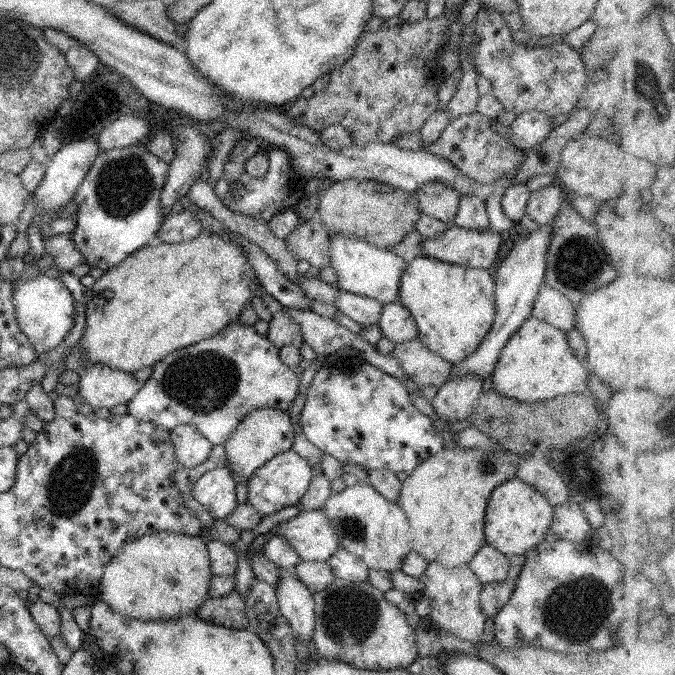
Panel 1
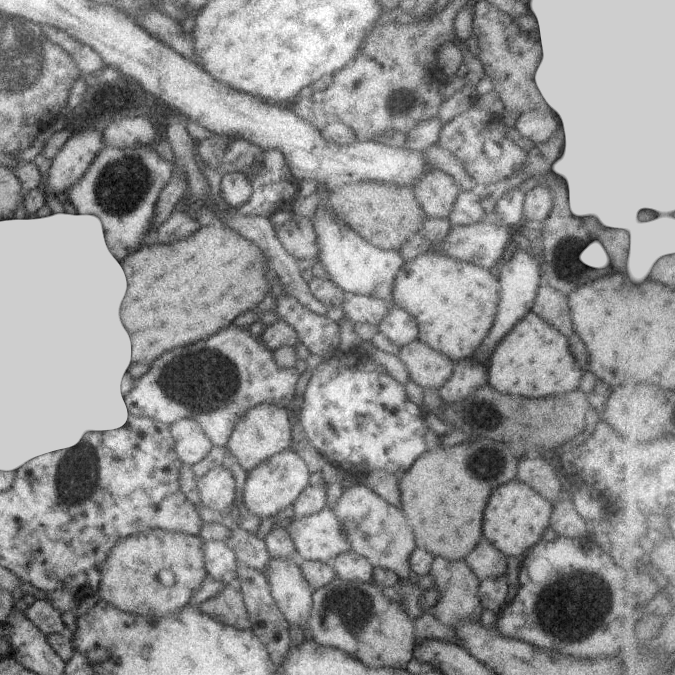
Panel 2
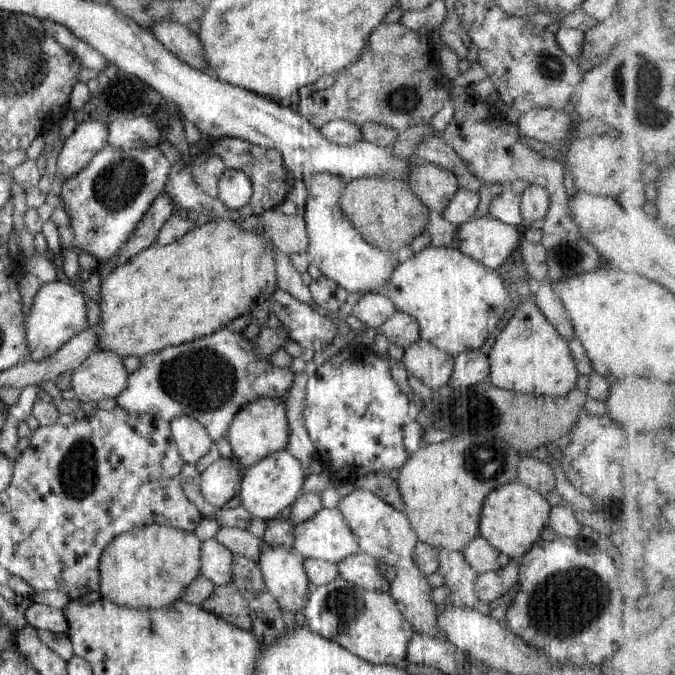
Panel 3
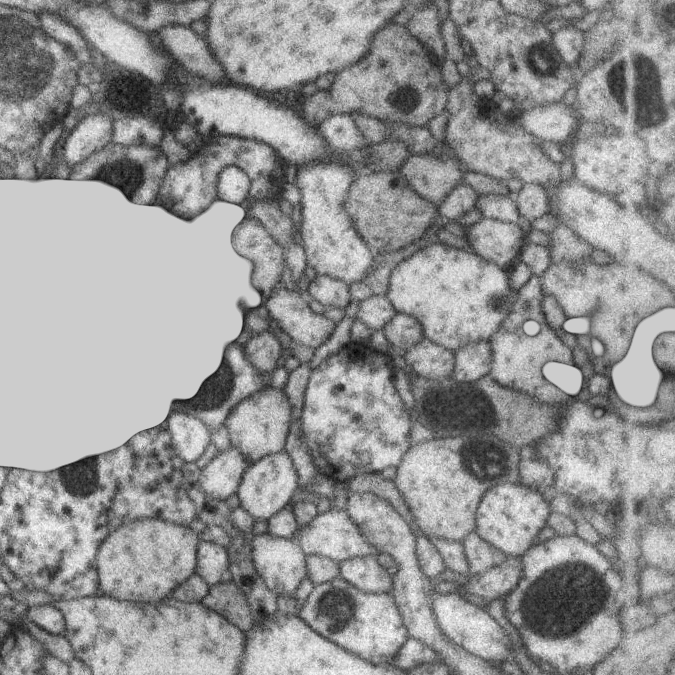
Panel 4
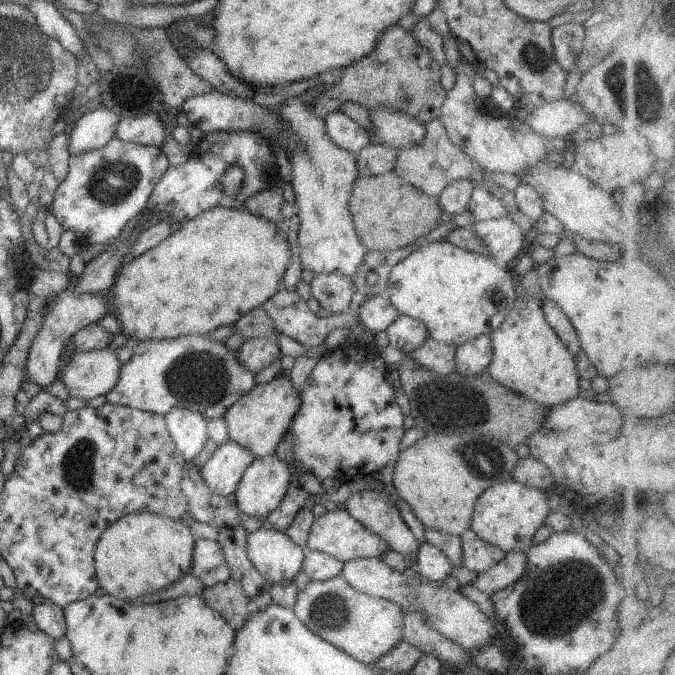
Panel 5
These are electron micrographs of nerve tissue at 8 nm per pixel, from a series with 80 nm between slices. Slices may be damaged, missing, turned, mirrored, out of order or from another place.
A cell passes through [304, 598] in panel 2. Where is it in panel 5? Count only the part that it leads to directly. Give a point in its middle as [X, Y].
[277, 558]

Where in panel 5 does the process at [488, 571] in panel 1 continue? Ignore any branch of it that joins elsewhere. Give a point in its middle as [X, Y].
[478, 556]

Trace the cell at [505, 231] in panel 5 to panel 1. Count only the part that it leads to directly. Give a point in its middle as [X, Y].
[472, 249]

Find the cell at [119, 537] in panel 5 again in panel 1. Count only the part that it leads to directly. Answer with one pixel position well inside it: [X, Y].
[162, 577]

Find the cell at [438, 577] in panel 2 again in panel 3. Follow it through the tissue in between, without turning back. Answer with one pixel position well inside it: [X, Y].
[460, 579]

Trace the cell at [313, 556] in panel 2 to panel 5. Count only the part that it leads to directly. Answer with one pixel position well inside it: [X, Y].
[336, 534]

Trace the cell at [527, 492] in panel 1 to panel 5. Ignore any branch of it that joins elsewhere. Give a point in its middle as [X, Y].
[508, 515]

